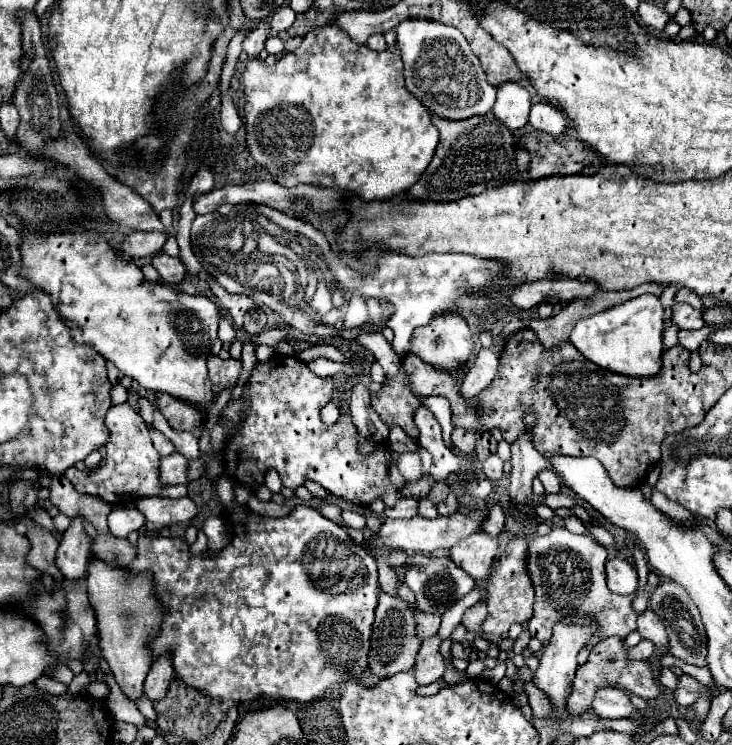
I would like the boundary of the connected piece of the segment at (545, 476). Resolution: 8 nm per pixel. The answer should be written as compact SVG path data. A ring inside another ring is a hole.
M542 470L542 472L538 474L538 478L542 480L546 492L554 492L554 494L560 494L560 492L562 492L562 484L560 484L558 476L556 476L552 470Z

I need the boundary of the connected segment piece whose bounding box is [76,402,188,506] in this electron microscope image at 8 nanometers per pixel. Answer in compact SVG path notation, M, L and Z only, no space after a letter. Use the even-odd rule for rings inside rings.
M128 402L112 406L106 414L106 426L110 430L110 440L104 446L106 456L104 464L96 470L92 470L92 488L76 488L82 494L98 496L106 500L108 504L130 504L140 498L148 496L166 496L166 498L182 498L188 496L186 486L166 486L162 488L158 482L158 462L160 456L156 448L152 446L150 432L142 422L142 416L138 410L134 410Z

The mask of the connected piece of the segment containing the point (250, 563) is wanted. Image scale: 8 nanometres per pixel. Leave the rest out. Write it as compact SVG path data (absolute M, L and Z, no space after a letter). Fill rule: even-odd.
M225 475L213 484L232 518L246 514L240 524L232 520L234 538L216 558L196 556L188 560L186 540L180 538L138 538L138 556L130 570L154 572L156 590L164 604L160 638L154 638L150 644L154 658L170 652L180 680L206 690L212 698L230 700L250 700L258 694L268 694L310 702L334 684L360 678L368 670L368 658L360 642L370 648L374 608L378 604L376 560L342 526L324 518L318 510L296 506L286 518L260 516L234 502L233 485L234 481Z

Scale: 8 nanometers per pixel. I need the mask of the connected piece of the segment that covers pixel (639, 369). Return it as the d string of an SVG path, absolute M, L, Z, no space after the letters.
M642 294L610 310L580 320L570 334L570 342L584 358L588 358L590 362L598 364L604 370L612 370L616 374L634 378L650 378L660 374L662 370L662 352L664 352L662 314L664 310L660 306L660 298L652 294Z

